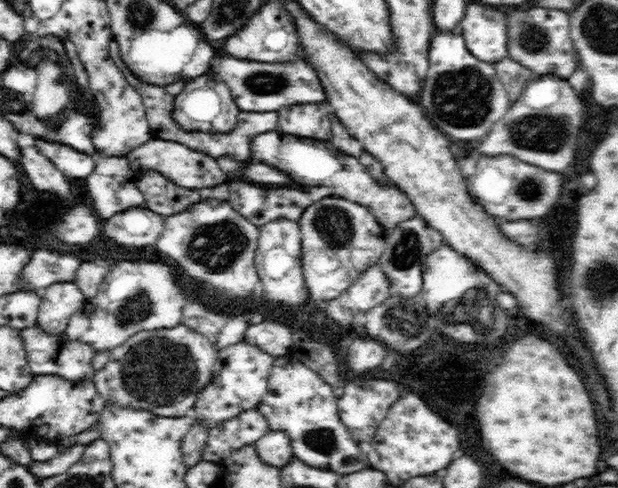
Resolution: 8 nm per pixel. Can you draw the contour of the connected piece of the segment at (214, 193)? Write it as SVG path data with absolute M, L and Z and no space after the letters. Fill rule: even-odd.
M150 170L139 174L138 187L146 200L144 208L160 214L163 218L187 212L193 204L199 204L199 200L227 201L230 195L227 182L201 190L191 190L181 188L167 180L162 173Z

